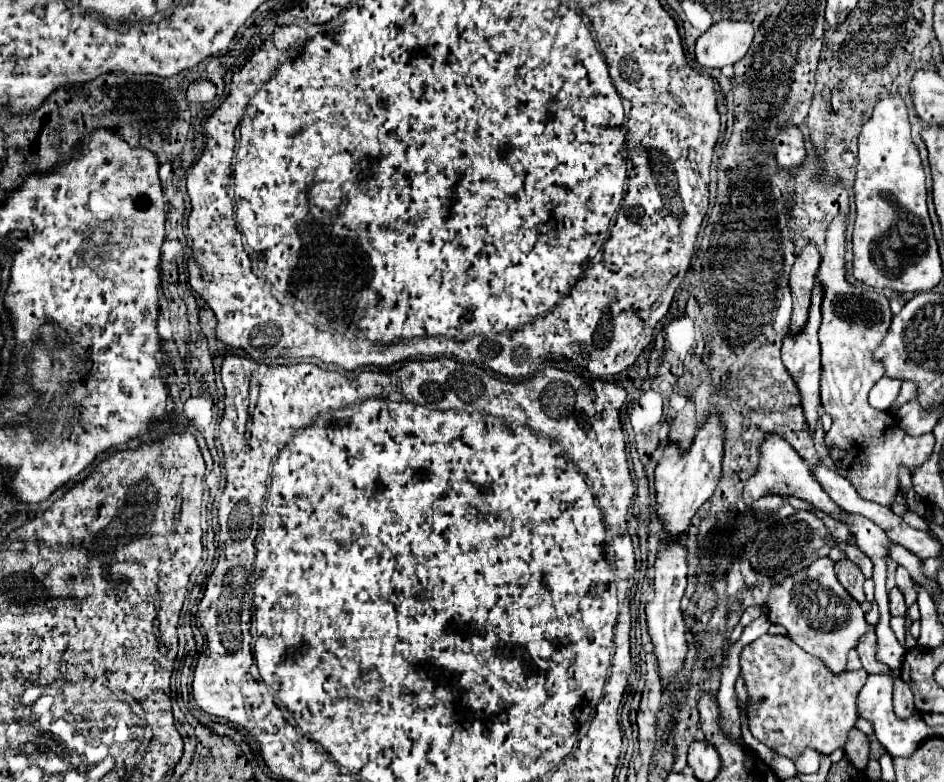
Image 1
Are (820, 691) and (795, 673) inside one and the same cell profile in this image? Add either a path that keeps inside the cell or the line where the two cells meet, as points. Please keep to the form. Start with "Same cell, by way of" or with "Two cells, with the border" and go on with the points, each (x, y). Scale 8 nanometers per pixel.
Same cell, by way of (807, 682)

